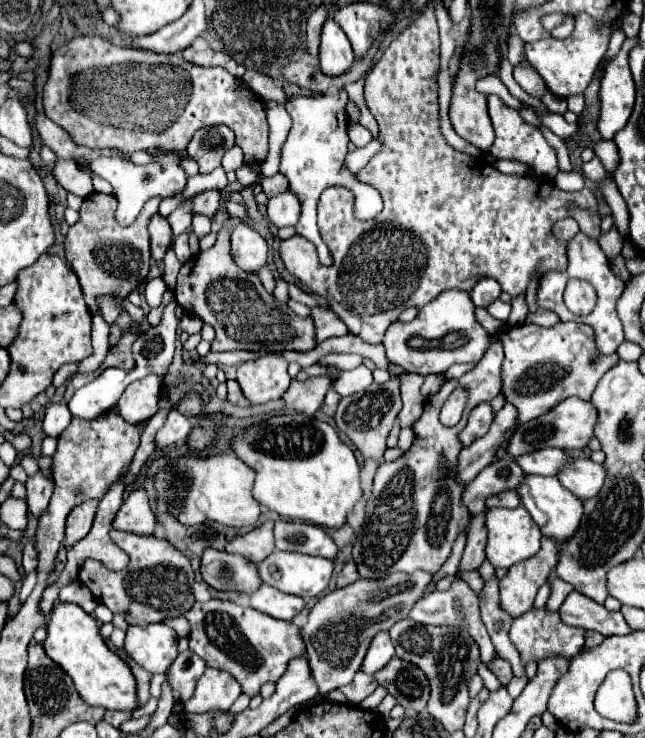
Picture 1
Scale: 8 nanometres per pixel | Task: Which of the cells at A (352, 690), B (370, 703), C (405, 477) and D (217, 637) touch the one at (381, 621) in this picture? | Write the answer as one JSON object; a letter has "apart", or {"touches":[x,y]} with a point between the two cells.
{"A":{"touches":[350,681]},"B":"apart","C":{"touches":[397,571]},"D":{"touches":[302,642]}}

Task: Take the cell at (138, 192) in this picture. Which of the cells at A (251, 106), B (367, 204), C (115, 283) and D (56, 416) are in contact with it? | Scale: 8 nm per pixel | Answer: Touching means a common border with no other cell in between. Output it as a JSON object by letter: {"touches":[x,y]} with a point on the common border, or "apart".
{"A":{"touches":[168,150]},"B":"apart","C":{"touches":[137,215]},"D":"apart"}

